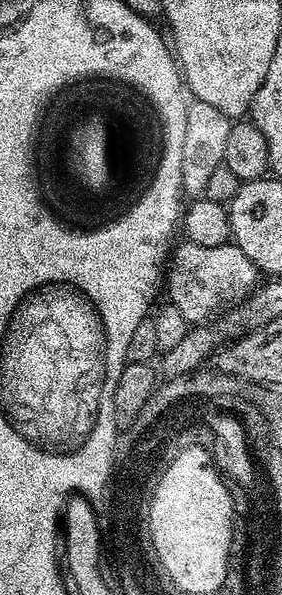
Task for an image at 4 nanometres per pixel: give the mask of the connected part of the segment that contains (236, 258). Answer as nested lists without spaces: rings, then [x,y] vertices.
[[[187,240],[181,243],[173,249],[169,259],[164,288],[166,294],[168,290],[169,303],[178,308],[189,325],[207,323],[218,310],[247,301],[257,289],[259,270],[235,243],[227,242],[217,248],[203,247]]]

